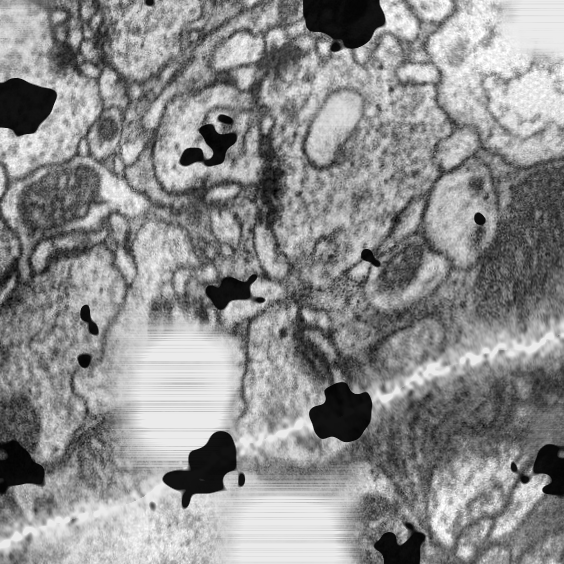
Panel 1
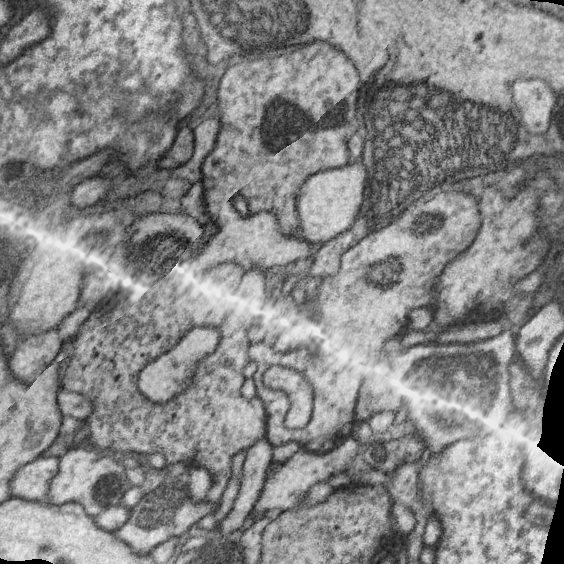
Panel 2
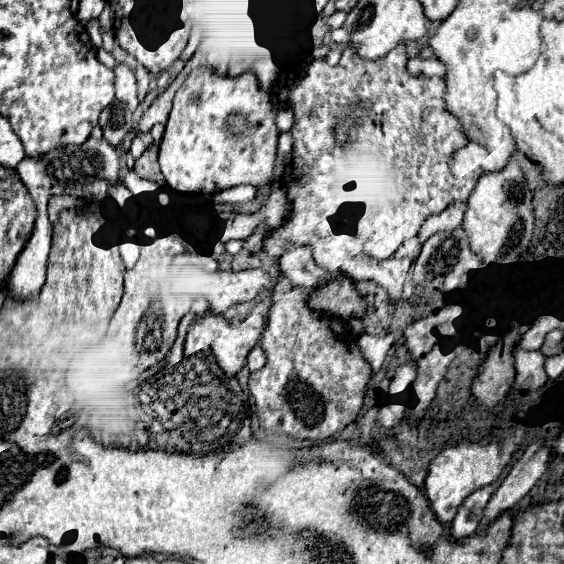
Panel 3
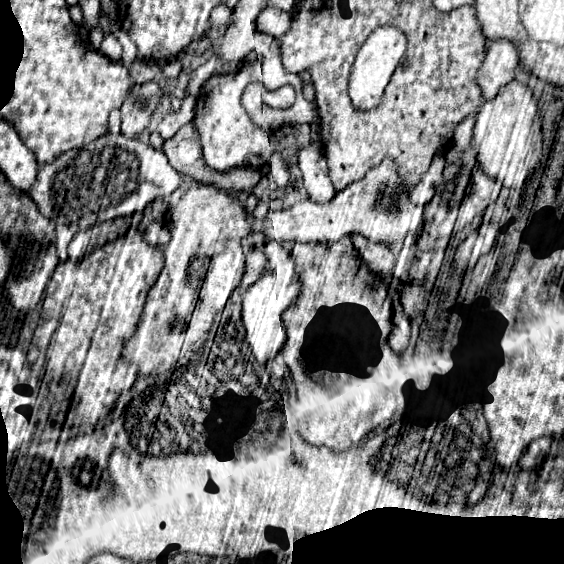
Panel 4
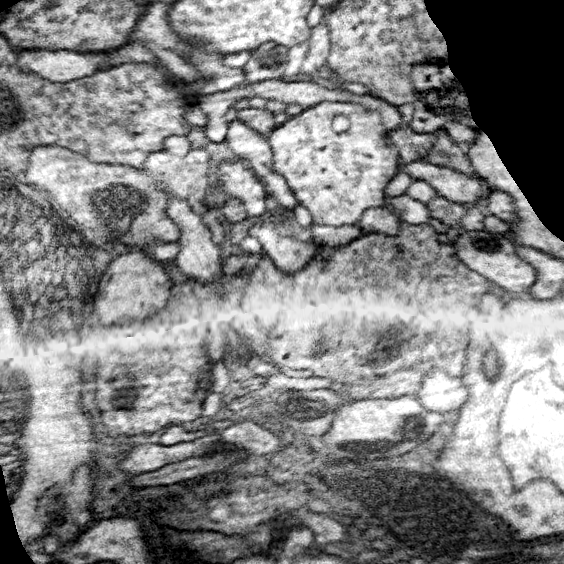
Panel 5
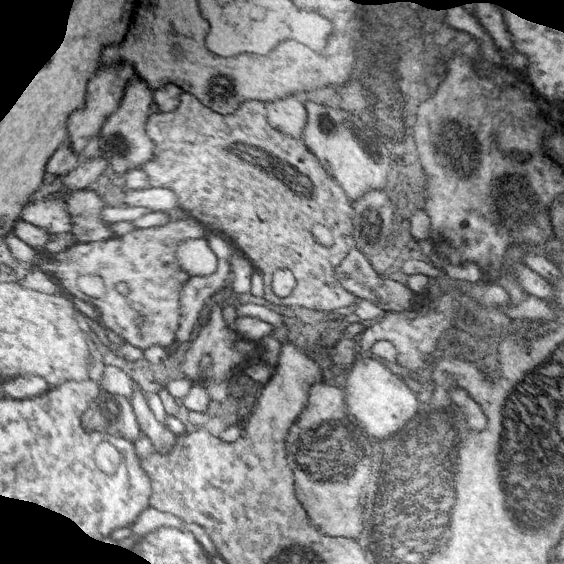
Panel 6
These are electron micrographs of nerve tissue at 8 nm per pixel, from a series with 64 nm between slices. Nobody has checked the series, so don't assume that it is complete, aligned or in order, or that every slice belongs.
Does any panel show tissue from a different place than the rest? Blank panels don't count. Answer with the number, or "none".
none

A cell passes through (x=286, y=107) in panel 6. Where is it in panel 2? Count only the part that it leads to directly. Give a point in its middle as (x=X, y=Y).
(x=28, y=361)

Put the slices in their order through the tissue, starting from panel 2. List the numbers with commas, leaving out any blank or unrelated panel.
2, 4, 1, 3, 5, 6

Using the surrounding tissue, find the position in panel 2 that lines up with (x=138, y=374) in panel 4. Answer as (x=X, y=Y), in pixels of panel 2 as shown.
(x=482, y=192)

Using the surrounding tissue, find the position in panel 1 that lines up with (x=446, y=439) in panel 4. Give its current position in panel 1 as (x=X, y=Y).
(x=381, y=516)

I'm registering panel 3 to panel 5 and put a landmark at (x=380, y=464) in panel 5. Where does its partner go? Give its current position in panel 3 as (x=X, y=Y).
(x=531, y=239)

